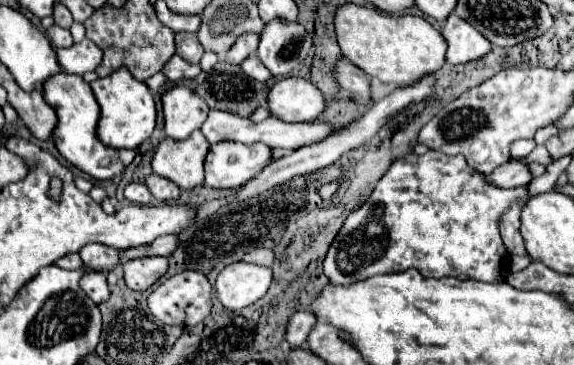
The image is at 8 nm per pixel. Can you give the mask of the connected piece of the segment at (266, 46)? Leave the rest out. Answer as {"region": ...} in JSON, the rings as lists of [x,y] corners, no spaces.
{"region":[[[273,20],[261,32],[257,56],[275,78],[285,78],[305,60],[309,48],[311,36],[301,24],[283,24],[281,20]]]}

